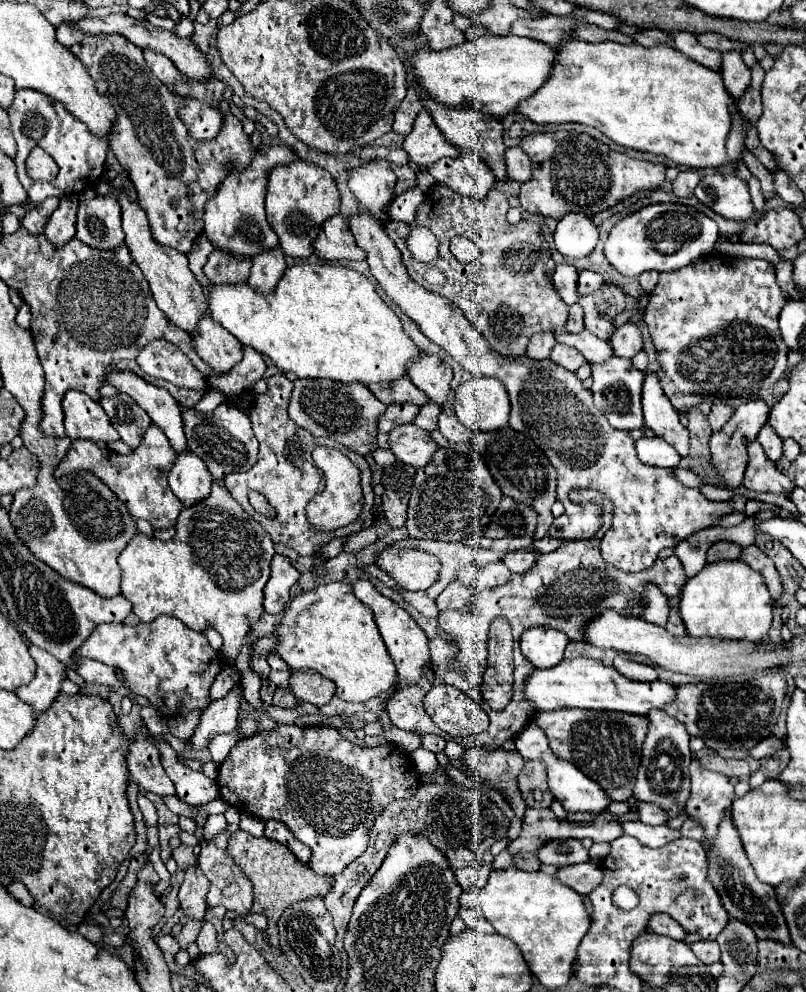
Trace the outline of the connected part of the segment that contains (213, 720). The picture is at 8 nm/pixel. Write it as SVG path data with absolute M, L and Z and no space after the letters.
M238 682L228 690L228 694L222 700L212 702L204 710L198 728L196 728L194 736L190 738L196 748L208 746L212 736L232 732L238 726L238 712L240 712L240 704L244 698L242 692L244 692L244 686Z

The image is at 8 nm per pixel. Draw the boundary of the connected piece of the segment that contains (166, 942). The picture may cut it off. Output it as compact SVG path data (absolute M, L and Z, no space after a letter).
M170 934L158 936L158 938L156 938L156 942L158 942L158 946L160 946L160 950L162 950L162 952L170 952L170 954L176 954L176 952L180 950L178 942L176 942L176 940L174 940Z

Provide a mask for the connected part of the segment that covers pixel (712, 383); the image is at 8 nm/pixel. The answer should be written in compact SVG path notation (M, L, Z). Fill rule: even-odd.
M704 258L698 260L696 266L690 264L688 268L682 268L680 272L662 272L658 278L656 288L650 294L650 302L644 308L644 316L642 320L648 326L652 344L658 352L658 362L662 366L662 370L666 372L666 376L674 382L674 386L682 392L682 394L702 394L702 396L716 396L716 398L756 398L762 390L772 388L786 372L786 354L788 348L784 348L784 342L780 340L780 330L778 330L778 314L784 308L786 298L782 296L782 290L776 284L776 268L768 262L768 260L748 260L748 258Z

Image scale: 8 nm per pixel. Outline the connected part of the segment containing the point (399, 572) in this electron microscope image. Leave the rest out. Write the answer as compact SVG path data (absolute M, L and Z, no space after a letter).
M384 548L376 564L406 590L428 590L440 572L440 560L416 548Z

